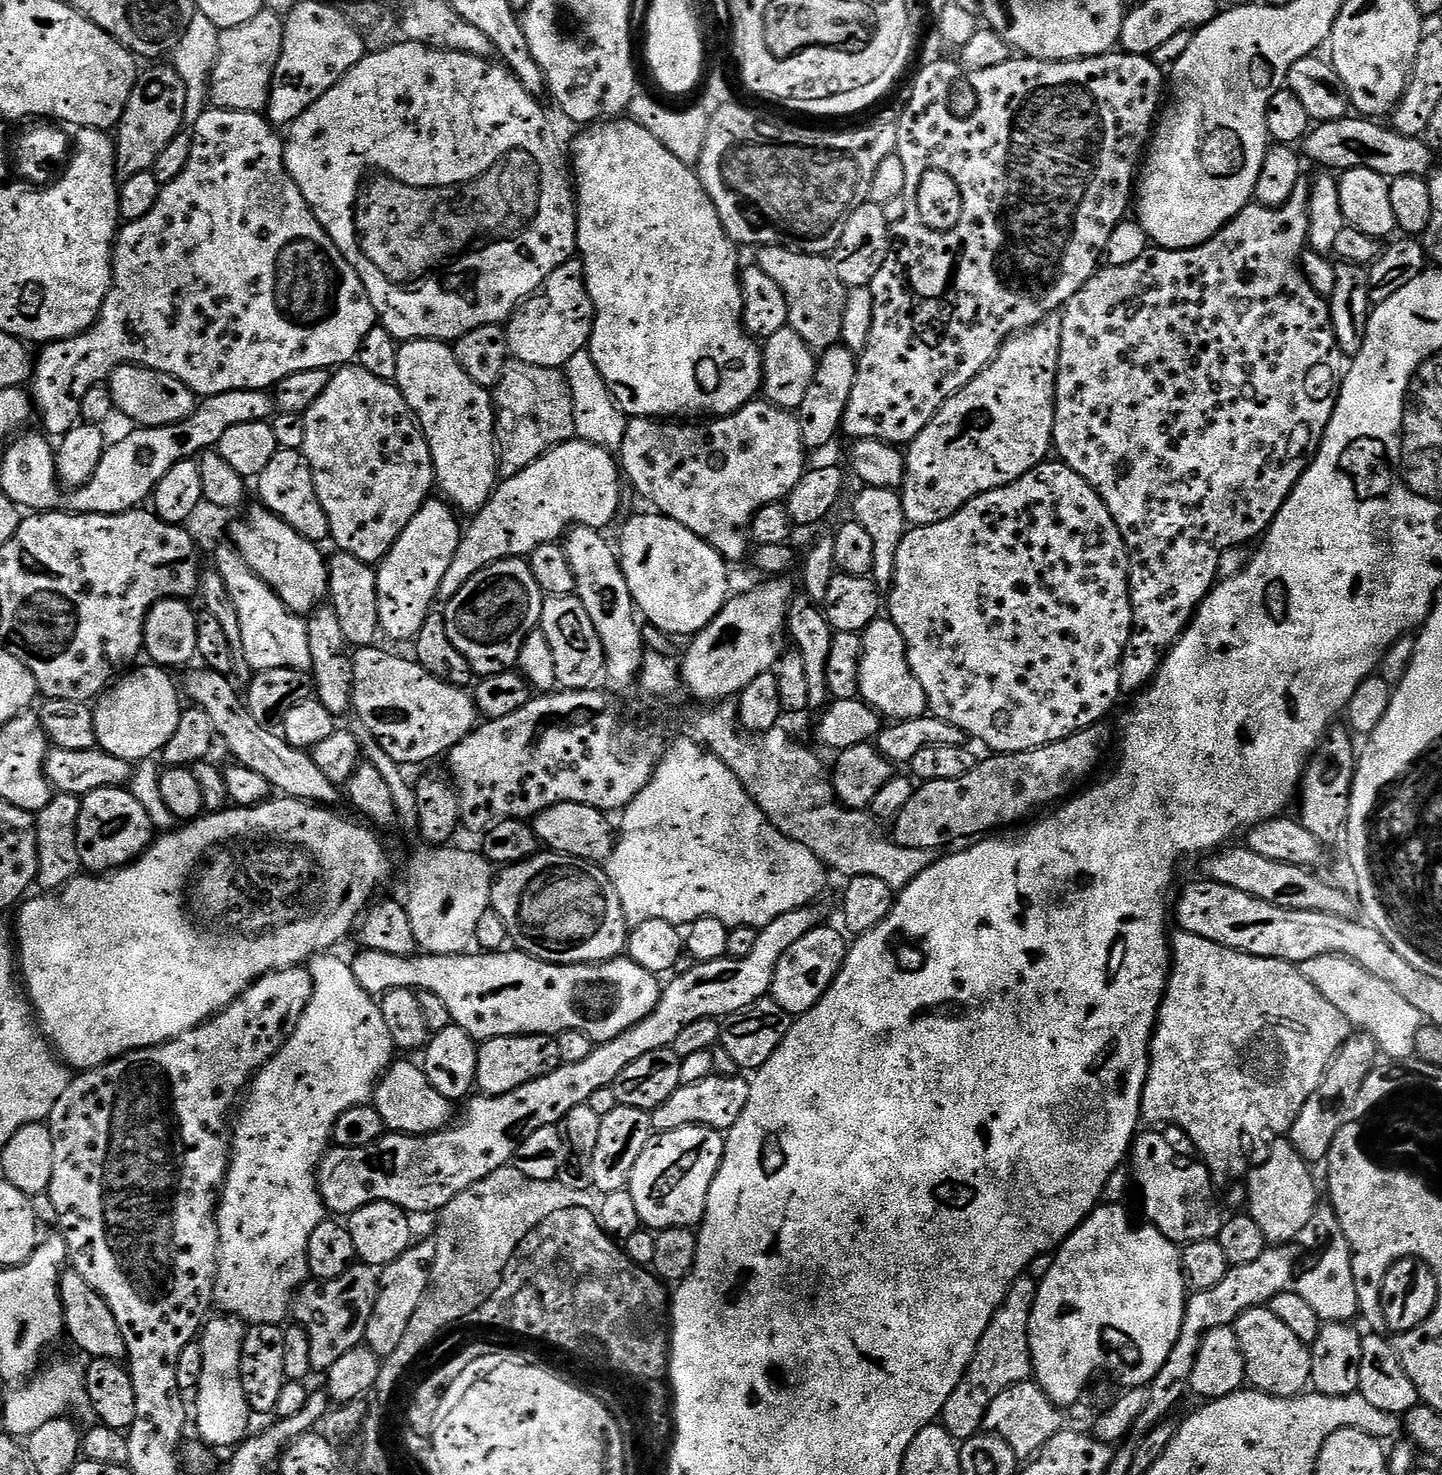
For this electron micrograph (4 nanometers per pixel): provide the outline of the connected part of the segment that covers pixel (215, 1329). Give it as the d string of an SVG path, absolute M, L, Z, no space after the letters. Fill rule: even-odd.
M220 1314L217 1317L211 1317L203 1325L198 1342L203 1360L202 1375L195 1393L194 1428L196 1424L199 1434L197 1437L209 1447L231 1449L247 1437L252 1418L241 1382L242 1342L245 1340L247 1327L235 1316Z

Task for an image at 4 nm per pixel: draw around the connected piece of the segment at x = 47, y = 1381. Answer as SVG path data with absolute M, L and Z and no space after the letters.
M58 1362L47 1366L25 1385L14 1389L4 1400L2 1412L3 1431L14 1438L26 1438L47 1422L63 1419L68 1415L84 1430L99 1424L97 1411L90 1400L87 1373L81 1364Z

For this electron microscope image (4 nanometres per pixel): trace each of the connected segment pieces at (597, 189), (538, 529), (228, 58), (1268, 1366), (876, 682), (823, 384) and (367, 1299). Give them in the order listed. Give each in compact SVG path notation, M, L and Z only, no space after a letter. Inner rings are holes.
M613 118L597 122L572 144L574 157L574 191L576 193L576 246L579 259L584 261L584 277L596 316L592 319L592 338L587 351L598 366L598 374L612 391L616 405L629 418L646 416L649 418L719 418L734 414L742 406L757 399L764 383L764 358L762 348L744 329L744 295L740 289L742 263L736 253L737 241L730 235L722 222L714 202L706 194L699 175L689 165L684 164L650 130L646 130L631 118Z
M579 438L550 449L545 456L526 466L526 470L516 476L501 479L483 510L471 517L472 525L463 529L454 562L450 562L446 578L442 578L436 600L447 602L454 598L454 594L458 594L458 590L462 590L462 586L474 578L474 574L483 568L489 568L491 564L497 564L499 560L528 558L538 546L557 543L569 528L577 524L587 528L607 529L607 524L615 518L616 512L621 511L621 487L622 469L617 457L609 449L588 444Z
M269 10L254 14L254 18L250 18L250 22L242 22L242 26L223 29L218 58L212 71L211 107L263 113L268 106L283 41L284 20Z
M1268 1307L1246 1310L1234 1327L1244 1359L1244 1379L1255 1391L1290 1398L1301 1395L1311 1385L1311 1347L1298 1342L1298 1337L1276 1315L1270 1314Z
M877 618L862 633L858 686L859 699L879 712L885 721L913 720L922 718L928 712L926 690L922 690L922 682L914 678L908 661L906 638L902 638L902 630L898 630L898 626L890 618Z
M841 343L819 353L814 382L810 382L810 390L806 390L806 398L802 398L802 406L798 410L805 449L824 448L836 435L841 435L846 406L850 402L850 390L854 390L857 367L857 353L851 352Z
M357 1263L333 1280L305 1282L300 1285L295 1293L290 1312L294 1320L296 1316L295 1323L310 1338L310 1366L313 1373L327 1374L330 1366L334 1366L334 1362L338 1362L338 1358L342 1358L342 1354L350 1354L350 1350L364 1344L366 1326L370 1322L370 1314L374 1314L374 1302L378 1298L380 1290L380 1276L377 1269L362 1263Z

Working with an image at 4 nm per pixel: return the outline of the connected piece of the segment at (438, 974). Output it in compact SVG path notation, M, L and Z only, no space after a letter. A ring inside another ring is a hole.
M360 950L357 951L356 957L351 957L350 963L354 978L358 978L358 986L362 986L362 990L366 990L366 994L370 994L374 998L382 997L395 988L410 988L419 990L420 992L438 994L438 999L444 1003L446 1010L450 1010L452 1023L457 1024L462 1030L466 1030L466 1034L470 1034L472 1039L477 1042L492 1040L495 1036L556 1036L562 1032L581 1032L582 1034L586 1034L586 1038L592 1040L593 1045L605 1044L614 1038L618 1038L618 1034L630 1030L630 1026L642 1022L642 1018L646 1018L651 1014L654 1006L658 1006L658 1002L660 1001L662 984L661 981L656 981L659 980L657 973L650 970L642 970L642 966L638 966L638 962L627 958L607 960L601 964L551 964L545 960L527 956L519 950L508 951L501 950L498 952L476 954L480 956L472 956L473 954L461 954L458 956L429 956L427 954L398 956L396 954L382 954L378 950Z

